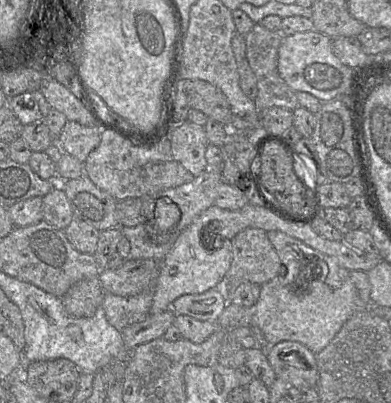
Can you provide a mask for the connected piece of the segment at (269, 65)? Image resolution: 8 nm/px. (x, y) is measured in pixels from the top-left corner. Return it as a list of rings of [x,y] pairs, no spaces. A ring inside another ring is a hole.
[[[255,23],[245,36],[246,58],[257,80],[258,94],[254,102],[258,112],[273,106],[294,111],[299,106],[296,92],[280,77],[278,72],[278,49],[285,36],[282,29],[270,31],[259,23]]]

